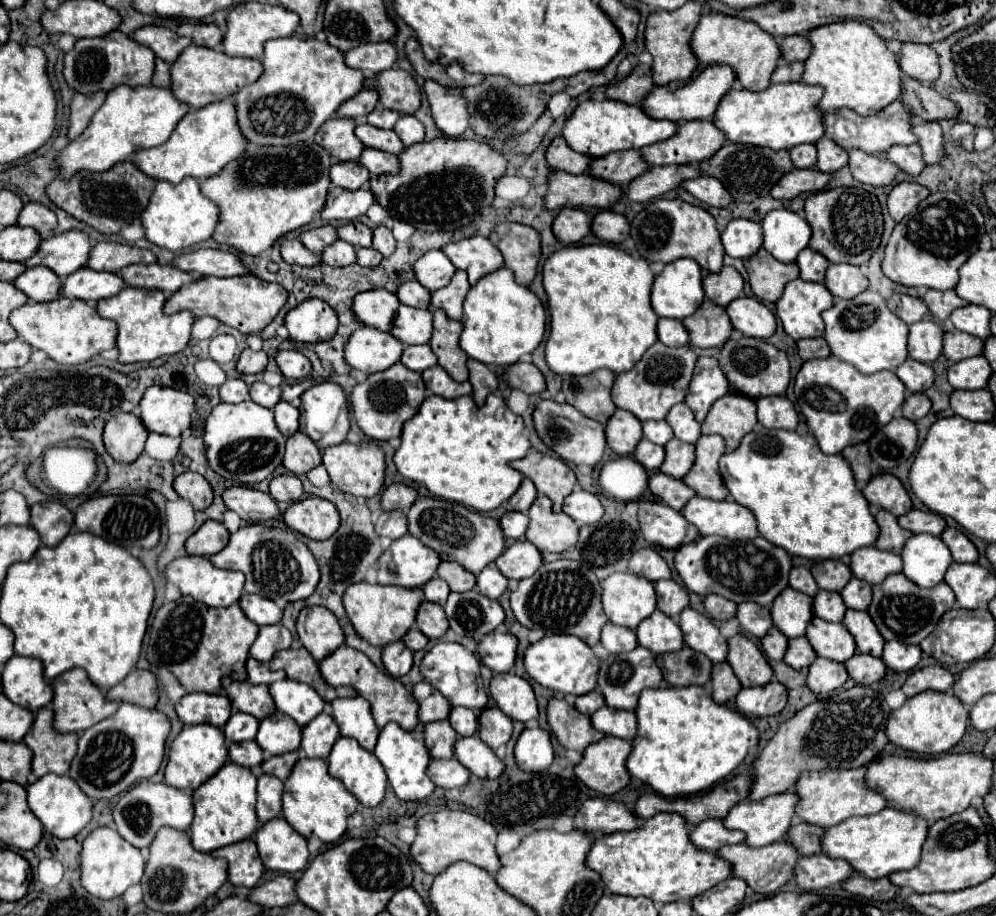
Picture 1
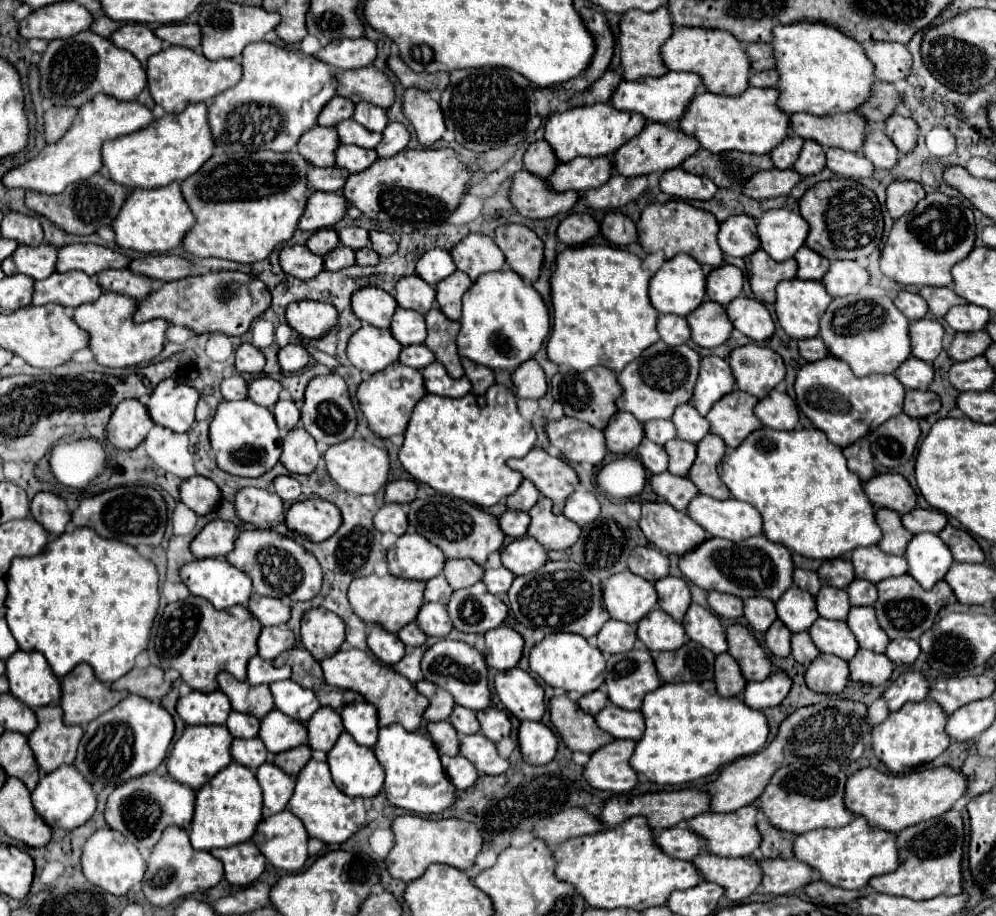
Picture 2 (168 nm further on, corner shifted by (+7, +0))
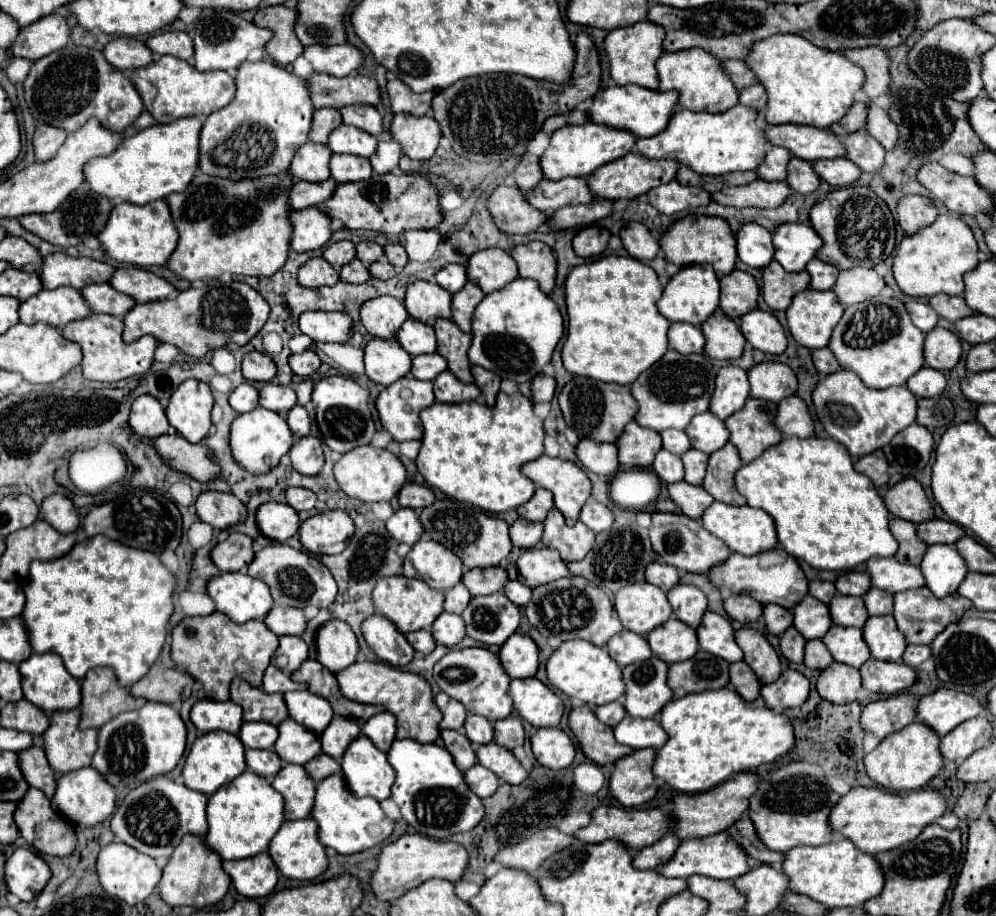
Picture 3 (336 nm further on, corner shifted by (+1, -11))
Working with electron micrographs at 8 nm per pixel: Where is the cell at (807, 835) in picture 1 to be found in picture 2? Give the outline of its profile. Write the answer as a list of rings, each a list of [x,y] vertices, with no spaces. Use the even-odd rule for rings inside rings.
[[[758,815],[758,831],[762,835],[760,841],[760,855],[762,857],[792,857],[792,839],[794,835],[786,833],[786,831],[778,831],[774,829],[768,819],[762,819],[764,815]]]

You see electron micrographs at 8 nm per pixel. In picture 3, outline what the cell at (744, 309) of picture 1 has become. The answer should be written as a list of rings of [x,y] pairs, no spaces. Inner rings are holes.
[[[752,310],[740,318],[740,330],[744,338],[766,354],[782,354],[786,350],[786,334],[772,312]]]

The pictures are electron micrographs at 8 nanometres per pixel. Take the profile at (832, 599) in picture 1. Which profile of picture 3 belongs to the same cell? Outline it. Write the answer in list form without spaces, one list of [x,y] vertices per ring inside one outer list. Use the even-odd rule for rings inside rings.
[[[836,594],[834,600],[830,602],[830,616],[832,616],[832,624],[862,628],[868,618],[868,612],[862,604],[862,598]]]

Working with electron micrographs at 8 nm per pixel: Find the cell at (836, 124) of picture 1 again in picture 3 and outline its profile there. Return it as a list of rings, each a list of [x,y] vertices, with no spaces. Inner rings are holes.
[[[802,124],[768,126],[766,138],[770,144],[788,148],[794,156],[810,162],[846,156],[844,142],[836,134],[822,128],[810,128]]]

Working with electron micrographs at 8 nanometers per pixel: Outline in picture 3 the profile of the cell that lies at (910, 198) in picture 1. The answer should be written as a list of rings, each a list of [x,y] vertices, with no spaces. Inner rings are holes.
[[[908,194],[898,202],[898,222],[906,234],[914,234],[920,226],[930,226],[936,216],[938,210],[928,196]]]

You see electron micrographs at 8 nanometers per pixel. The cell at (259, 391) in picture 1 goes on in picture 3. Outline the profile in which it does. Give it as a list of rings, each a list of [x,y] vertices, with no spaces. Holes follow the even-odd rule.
[[[268,382],[260,390],[260,406],[262,408],[268,408],[268,410],[278,412],[278,414],[286,414],[294,404],[296,404],[296,394],[288,386]]]

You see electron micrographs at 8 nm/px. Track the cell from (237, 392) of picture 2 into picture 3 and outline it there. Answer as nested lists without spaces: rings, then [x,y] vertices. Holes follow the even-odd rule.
[[[244,382],[240,384],[238,388],[234,388],[230,392],[230,406],[238,412],[238,414],[244,414],[244,412],[250,412],[258,406],[258,390],[250,384],[250,382]]]

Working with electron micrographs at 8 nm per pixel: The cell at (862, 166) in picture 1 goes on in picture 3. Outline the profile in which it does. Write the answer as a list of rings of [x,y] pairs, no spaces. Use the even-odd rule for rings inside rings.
[[[834,158],[834,160],[818,160],[814,162],[814,170],[818,172],[818,176],[822,180],[826,180],[830,186],[834,188],[842,188],[842,186],[850,186],[854,184],[862,170],[858,166],[854,166],[848,158]]]

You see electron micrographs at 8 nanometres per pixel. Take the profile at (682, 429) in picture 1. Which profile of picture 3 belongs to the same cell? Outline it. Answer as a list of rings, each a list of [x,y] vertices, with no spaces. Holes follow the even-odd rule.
[[[710,412],[694,416],[694,420],[686,426],[686,434],[692,442],[692,448],[710,454],[714,450],[706,450],[706,448],[722,448],[728,442],[728,432],[724,422]]]

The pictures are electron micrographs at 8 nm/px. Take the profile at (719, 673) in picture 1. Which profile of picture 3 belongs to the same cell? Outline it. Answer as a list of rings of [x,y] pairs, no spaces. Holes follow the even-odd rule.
[[[746,662],[730,664],[730,686],[746,700],[754,702],[760,696],[760,682]]]

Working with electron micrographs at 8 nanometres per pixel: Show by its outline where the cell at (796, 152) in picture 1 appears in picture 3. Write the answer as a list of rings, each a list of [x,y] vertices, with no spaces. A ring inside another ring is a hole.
[[[772,146],[766,154],[766,160],[762,162],[762,166],[758,168],[758,174],[762,180],[786,180],[788,174],[788,162],[790,162],[792,154],[786,148],[780,146]],[[774,176],[774,178],[772,178]]]

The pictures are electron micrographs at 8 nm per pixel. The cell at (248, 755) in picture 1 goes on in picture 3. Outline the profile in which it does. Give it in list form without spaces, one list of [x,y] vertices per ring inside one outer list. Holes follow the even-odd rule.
[[[246,750],[246,764],[248,770],[262,778],[272,778],[282,768],[282,760],[274,750]]]

